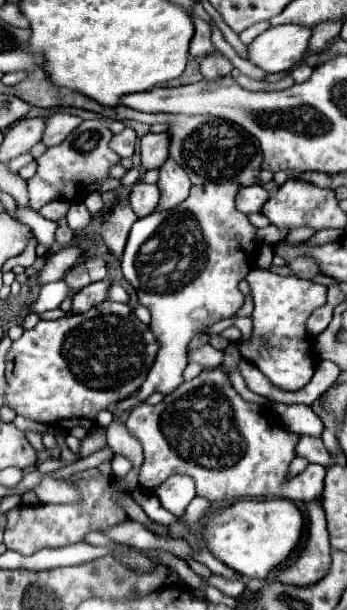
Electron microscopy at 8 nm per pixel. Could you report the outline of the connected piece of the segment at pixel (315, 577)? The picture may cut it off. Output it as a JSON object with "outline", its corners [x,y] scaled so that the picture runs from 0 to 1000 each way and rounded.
{"outline":[[[888,826],[888,852],[893,852],[893,875],[888,892],[859,911],[859,918],[795,941],[813,957],[841,961],[899,961],[945,941],[951,931],[951,885],[939,869],[939,846],[922,826]]]}

